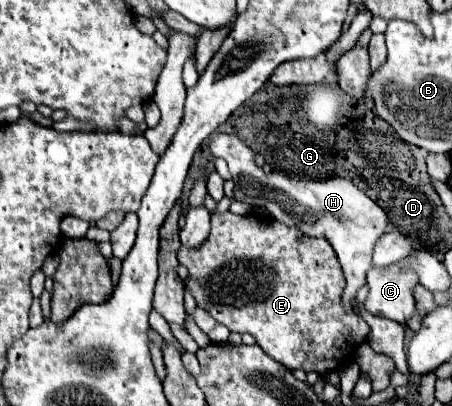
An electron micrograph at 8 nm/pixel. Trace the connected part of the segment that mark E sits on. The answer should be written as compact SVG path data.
M232 212L214 214L206 242L198 248L182 246L178 250L178 262L190 272L184 286L192 292L200 308L208 310L212 318L228 326L230 332L252 334L268 356L290 370L300 368L322 376L338 370L352 356L352 350L366 340L370 330L358 314L346 314L340 304L346 280L332 246L324 238L310 238L298 228L288 228L276 220L252 214L238 216Z

